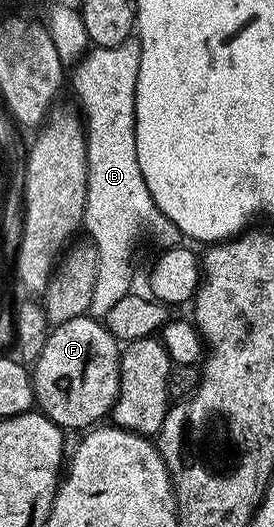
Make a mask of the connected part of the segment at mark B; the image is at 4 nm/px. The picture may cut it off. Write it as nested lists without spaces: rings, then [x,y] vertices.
[[[136,38],[124,40],[119,46],[93,46],[75,64],[72,65],[73,88],[85,107],[84,119],[87,121],[87,162],[89,163],[89,181],[85,199],[84,231],[98,247],[98,278],[95,282],[94,297],[91,298],[89,312],[94,317],[104,318],[107,310],[119,302],[131,291],[129,284],[133,280],[133,247],[148,226],[157,235],[162,249],[172,248],[182,243],[181,231],[158,210],[147,190],[147,182],[139,170],[137,161],[137,81],[141,65],[141,41]]]

